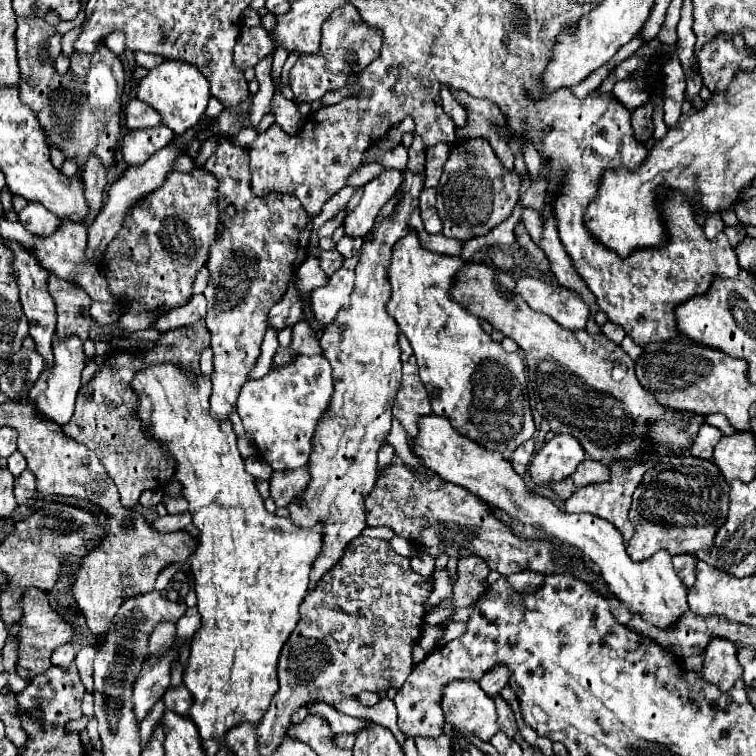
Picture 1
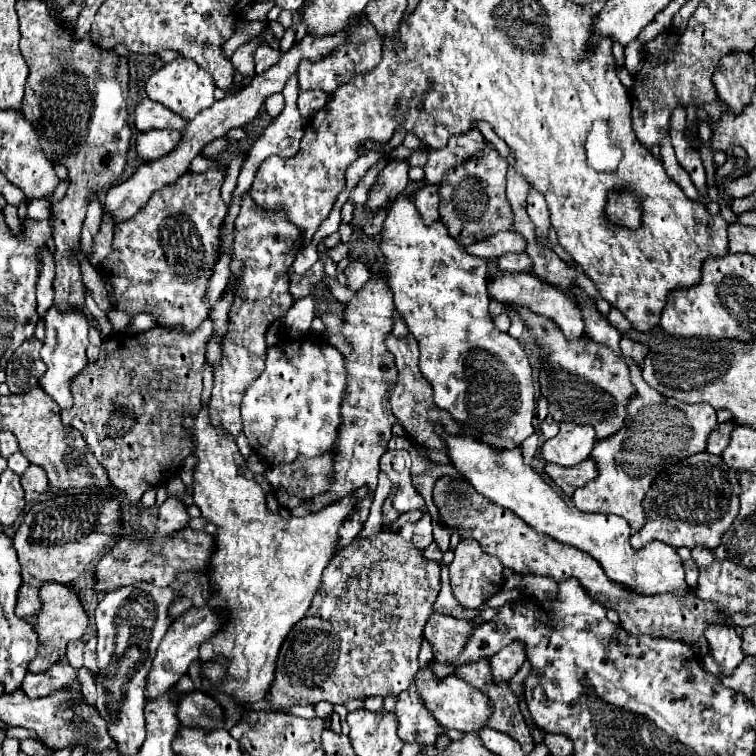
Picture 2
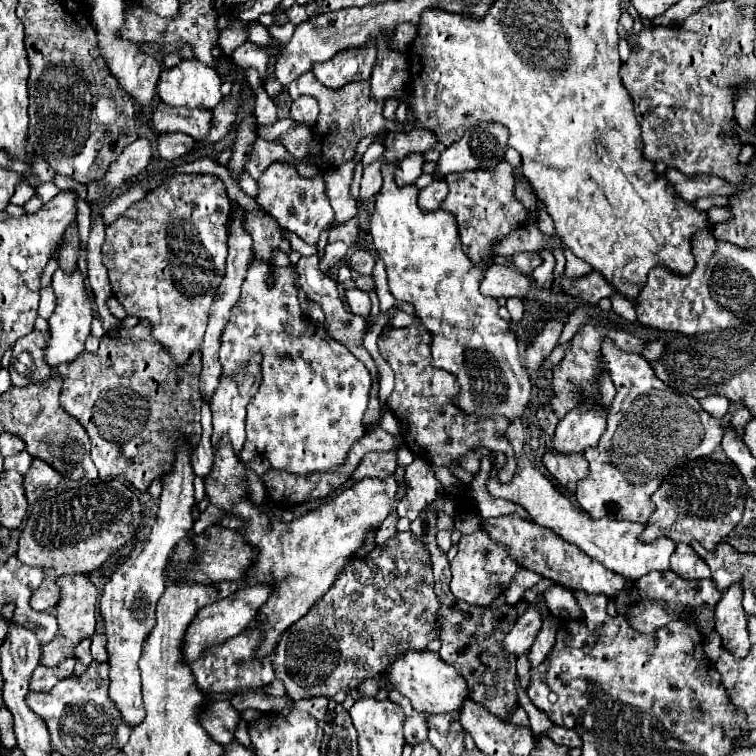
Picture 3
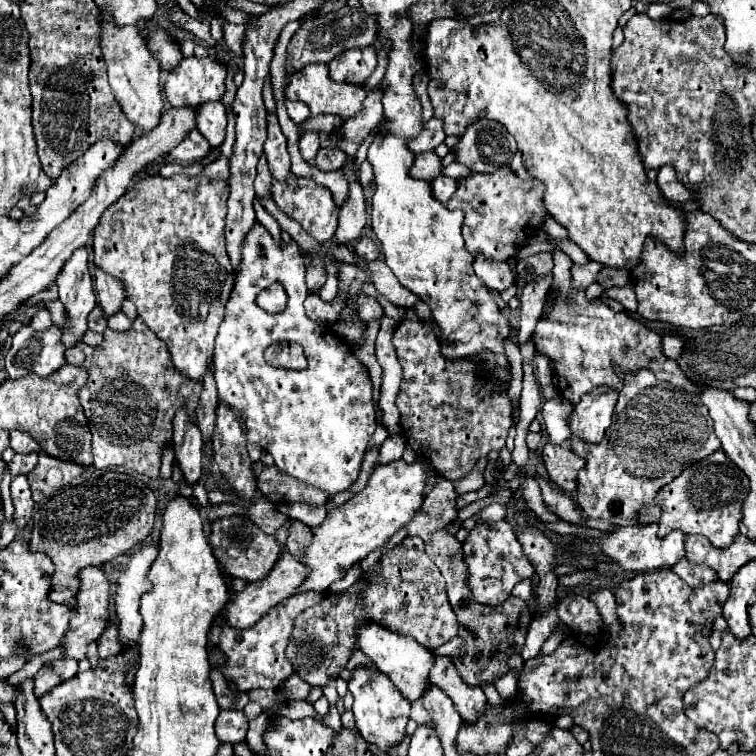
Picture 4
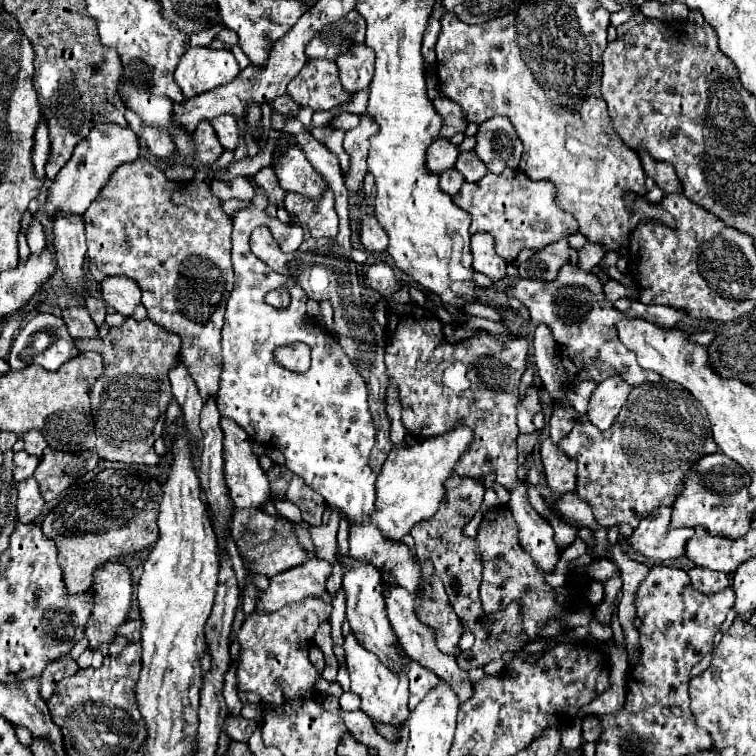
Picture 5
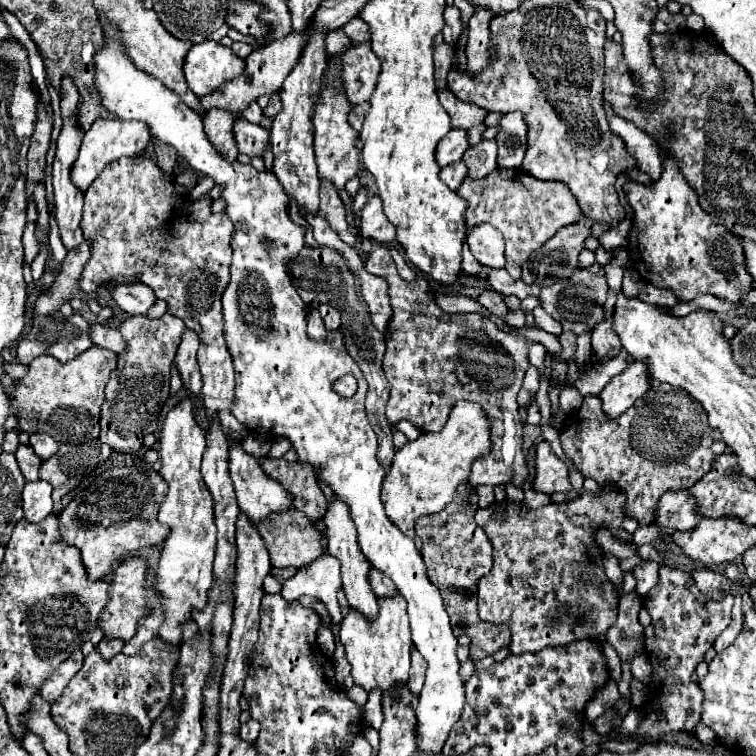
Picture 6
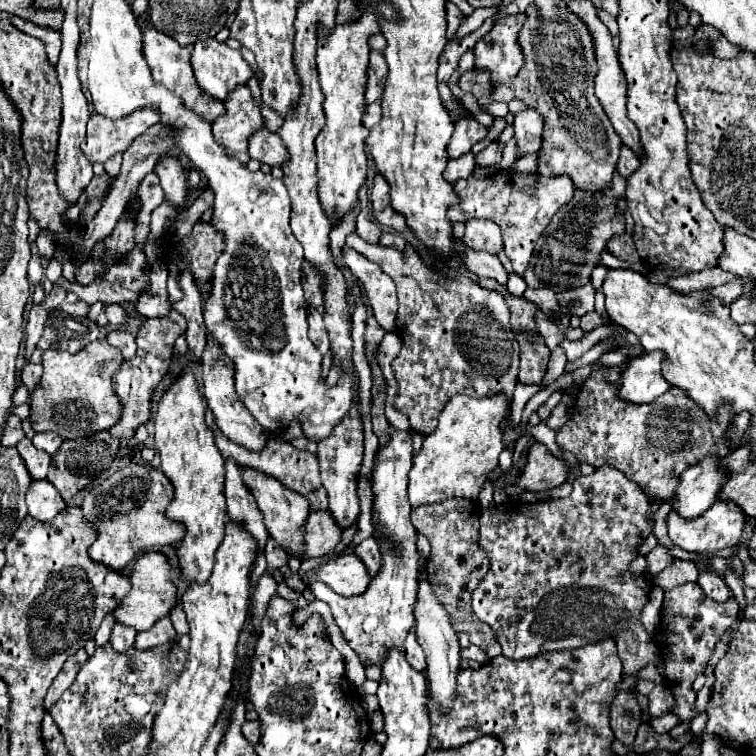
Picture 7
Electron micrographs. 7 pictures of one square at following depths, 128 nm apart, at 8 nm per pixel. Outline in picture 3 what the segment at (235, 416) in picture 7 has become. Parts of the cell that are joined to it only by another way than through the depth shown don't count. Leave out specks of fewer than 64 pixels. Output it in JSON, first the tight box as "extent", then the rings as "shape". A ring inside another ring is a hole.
{"extent":[102,174,230,366],"shape":[[[178,174],[178,176],[162,180],[160,186],[156,190],[152,190],[144,200],[130,206],[122,216],[118,216],[112,224],[106,226],[106,240],[102,244],[102,262],[108,268],[108,276],[110,276],[110,282],[112,282],[114,296],[126,308],[128,316],[136,316],[140,320],[144,320],[144,318],[150,320],[154,340],[158,340],[164,346],[164,350],[172,356],[172,360],[180,366],[186,364],[190,360],[190,356],[200,348],[202,338],[204,338],[204,330],[206,330],[206,324],[208,324],[208,316],[210,316],[210,306],[212,306],[212,300],[216,296],[216,288],[220,288],[222,278],[224,278],[222,272],[224,272],[224,266],[226,266],[226,244],[224,244],[224,240],[226,240],[226,222],[228,222],[228,202],[230,200],[228,200],[228,194],[226,194],[226,186],[218,176],[212,176],[212,174],[200,174],[200,176]]]}

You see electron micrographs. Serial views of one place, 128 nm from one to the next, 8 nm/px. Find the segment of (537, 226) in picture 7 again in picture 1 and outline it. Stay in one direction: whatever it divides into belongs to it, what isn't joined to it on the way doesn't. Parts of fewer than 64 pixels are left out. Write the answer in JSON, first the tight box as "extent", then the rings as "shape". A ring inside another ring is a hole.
{"extent":[438,138,520,240],"shape":[[[484,138],[458,140],[452,144],[450,158],[444,164],[444,174],[438,184],[438,216],[444,224],[442,234],[456,240],[472,240],[488,234],[494,226],[504,222],[518,202],[520,176],[508,172],[498,156],[492,152],[490,142]]]}

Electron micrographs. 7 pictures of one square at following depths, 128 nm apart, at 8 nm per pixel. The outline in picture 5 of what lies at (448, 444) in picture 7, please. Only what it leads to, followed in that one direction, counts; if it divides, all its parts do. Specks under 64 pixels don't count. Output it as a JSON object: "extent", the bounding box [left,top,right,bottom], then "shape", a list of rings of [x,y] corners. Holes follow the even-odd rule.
{"extent":[372,424,472,540],"shape":[[[456,424],[456,428],[450,432],[432,436],[428,440],[418,440],[414,446],[402,444],[392,448],[376,480],[376,512],[372,514],[372,520],[380,524],[384,536],[400,540],[402,536],[410,534],[414,524],[428,520],[438,512],[446,496],[444,482],[454,474],[456,462],[470,448],[472,440],[472,428]]]}

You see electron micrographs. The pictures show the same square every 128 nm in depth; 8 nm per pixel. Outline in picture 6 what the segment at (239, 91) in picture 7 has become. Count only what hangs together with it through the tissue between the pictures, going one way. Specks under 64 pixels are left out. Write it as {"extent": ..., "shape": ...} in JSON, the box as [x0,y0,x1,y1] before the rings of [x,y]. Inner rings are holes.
{"extent":[204,108,240,162],"shape":[[[210,108],[210,112],[204,116],[204,130],[212,146],[226,160],[232,160],[232,162],[238,160],[238,146],[234,140],[234,124],[238,118],[240,114],[234,114],[222,108]]]}

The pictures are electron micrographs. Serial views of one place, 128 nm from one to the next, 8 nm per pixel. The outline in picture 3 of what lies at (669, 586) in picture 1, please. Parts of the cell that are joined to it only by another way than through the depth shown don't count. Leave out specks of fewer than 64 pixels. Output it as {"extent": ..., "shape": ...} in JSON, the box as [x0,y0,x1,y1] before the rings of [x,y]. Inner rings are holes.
{"extent":[486,458,676,580],"shape":[[[520,458],[518,462],[518,470],[514,474],[514,480],[510,484],[502,484],[494,478],[490,478],[486,482],[488,492],[496,498],[506,498],[512,500],[520,506],[524,506],[528,510],[528,514],[532,516],[532,520],[540,526],[548,526],[552,532],[560,534],[564,540],[576,544],[580,550],[584,550],[590,558],[598,560],[600,564],[604,564],[608,570],[630,578],[630,580],[638,580],[640,576],[658,570],[658,572],[666,572],[670,570],[670,556],[676,550],[676,542],[670,538],[658,538],[650,544],[640,540],[640,534],[644,532],[644,524],[636,524],[636,522],[620,522],[620,520],[594,520],[588,518],[588,514],[580,508],[576,508],[562,492],[558,492],[558,488],[542,474],[538,472],[528,458]]]}

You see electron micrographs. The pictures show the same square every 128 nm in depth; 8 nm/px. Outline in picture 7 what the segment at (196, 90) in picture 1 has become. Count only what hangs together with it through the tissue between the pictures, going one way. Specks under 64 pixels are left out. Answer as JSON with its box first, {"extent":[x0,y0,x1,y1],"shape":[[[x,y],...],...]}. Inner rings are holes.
{"extent":[192,38,252,100],"shape":[[[216,38],[198,40],[194,44],[192,70],[200,88],[218,100],[226,100],[232,88],[246,84],[252,78],[252,68],[240,52],[228,48]]]}

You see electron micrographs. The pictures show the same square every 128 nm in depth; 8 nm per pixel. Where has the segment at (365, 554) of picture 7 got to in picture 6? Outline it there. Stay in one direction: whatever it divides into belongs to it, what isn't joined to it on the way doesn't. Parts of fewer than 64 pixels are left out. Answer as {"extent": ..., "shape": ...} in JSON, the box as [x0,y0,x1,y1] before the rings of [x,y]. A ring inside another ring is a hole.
{"extent":[368,568,396,596],"shape":[[[372,568],[368,572],[368,580],[370,580],[370,588],[376,596],[382,596],[384,592],[392,592],[392,588],[396,588],[392,584],[392,580],[388,580],[388,576],[384,576],[384,572],[380,572],[378,568]]]}

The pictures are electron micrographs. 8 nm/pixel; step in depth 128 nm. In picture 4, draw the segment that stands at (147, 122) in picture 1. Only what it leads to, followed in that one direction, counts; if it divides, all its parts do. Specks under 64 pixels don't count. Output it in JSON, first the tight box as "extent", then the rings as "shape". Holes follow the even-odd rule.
{"extent":[196,102,226,148],"shape":[[[222,102],[202,104],[196,116],[196,128],[206,136],[206,140],[218,148],[226,138],[226,108]]]}

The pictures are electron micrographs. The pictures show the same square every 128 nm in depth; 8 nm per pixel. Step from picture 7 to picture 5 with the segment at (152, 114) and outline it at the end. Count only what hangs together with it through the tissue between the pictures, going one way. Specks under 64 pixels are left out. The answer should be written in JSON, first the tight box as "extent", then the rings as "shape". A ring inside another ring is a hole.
{"extent":[46,124,140,216],"shape":[[[96,124],[90,130],[90,134],[84,140],[80,140],[80,144],[74,148],[72,158],[64,164],[64,168],[54,178],[46,204],[48,216],[52,216],[54,212],[84,214],[88,204],[98,196],[98,190],[108,182],[110,172],[114,172],[116,166],[120,166],[122,162],[136,160],[138,152],[140,152],[138,136],[128,126]]]}

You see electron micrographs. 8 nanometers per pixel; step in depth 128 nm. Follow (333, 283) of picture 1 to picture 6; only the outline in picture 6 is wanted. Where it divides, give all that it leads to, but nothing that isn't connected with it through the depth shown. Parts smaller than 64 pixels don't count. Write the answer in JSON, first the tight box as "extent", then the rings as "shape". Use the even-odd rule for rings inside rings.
{"extent":[360,194,396,244],"shape":[[[378,194],[370,198],[360,212],[360,234],[384,244],[392,244],[396,240],[396,226],[386,220]]]}

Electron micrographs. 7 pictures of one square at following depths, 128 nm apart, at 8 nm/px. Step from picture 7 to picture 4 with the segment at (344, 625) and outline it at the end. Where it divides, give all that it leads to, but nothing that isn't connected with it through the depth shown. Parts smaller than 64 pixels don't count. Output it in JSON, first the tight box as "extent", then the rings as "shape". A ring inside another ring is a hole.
{"extent":[348,666,410,752],"shape":[[[358,666],[352,670],[348,690],[354,694],[352,712],[356,718],[356,728],[366,742],[376,744],[386,752],[392,744],[398,744],[404,738],[406,722],[410,718],[410,700],[392,684],[384,672],[372,670],[368,666]]]}

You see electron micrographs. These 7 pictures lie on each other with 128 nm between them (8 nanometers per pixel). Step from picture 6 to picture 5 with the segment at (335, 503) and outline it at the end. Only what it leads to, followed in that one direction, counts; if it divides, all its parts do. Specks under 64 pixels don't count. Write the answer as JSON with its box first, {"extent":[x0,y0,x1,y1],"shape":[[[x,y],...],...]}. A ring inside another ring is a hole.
{"extent":[338,554,400,664],"shape":[[[338,554],[340,566],[342,566],[342,588],[346,592],[346,618],[350,622],[352,632],[356,632],[356,638],[364,648],[376,652],[384,664],[392,664],[400,658],[400,652],[396,652],[396,634],[392,632],[392,626],[388,624],[388,618],[384,616],[384,596],[382,596],[382,576],[372,568],[372,564],[364,564],[360,560],[354,560],[350,556]]]}

